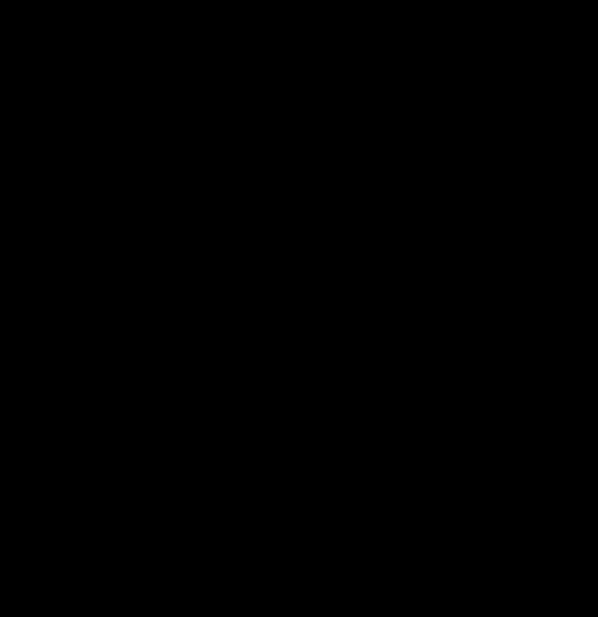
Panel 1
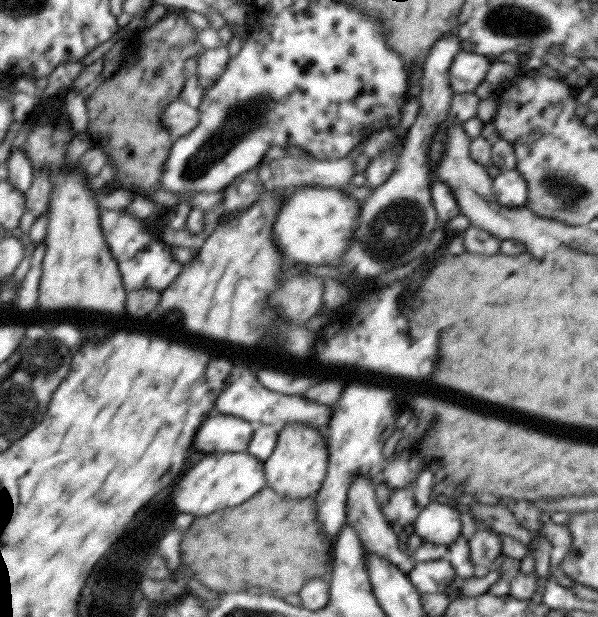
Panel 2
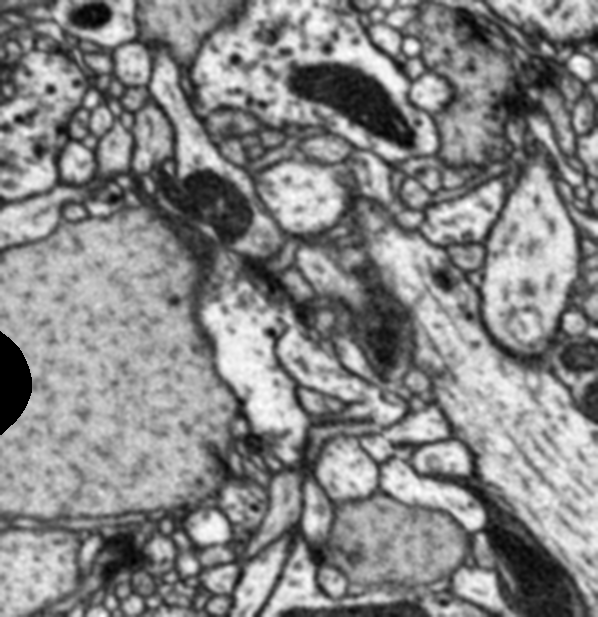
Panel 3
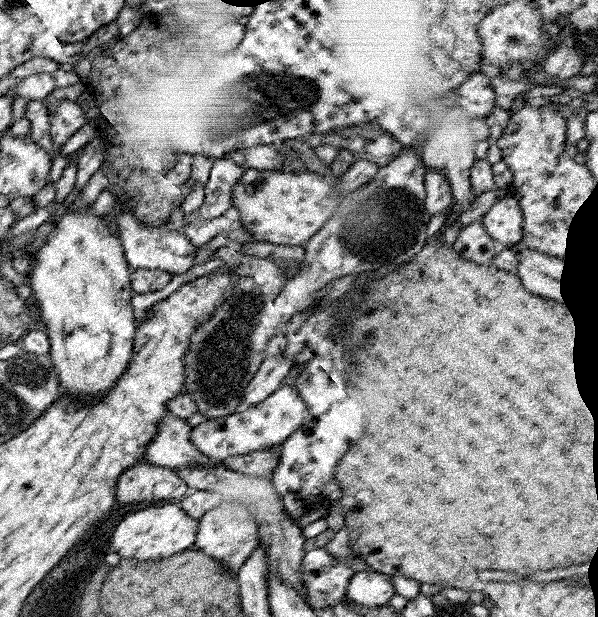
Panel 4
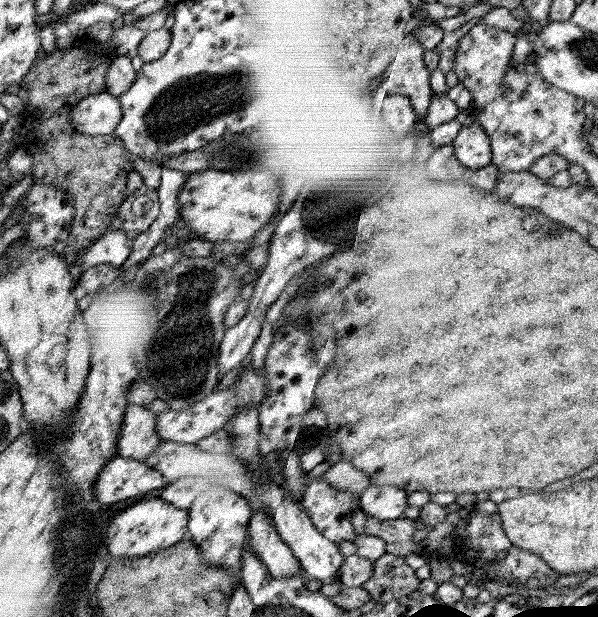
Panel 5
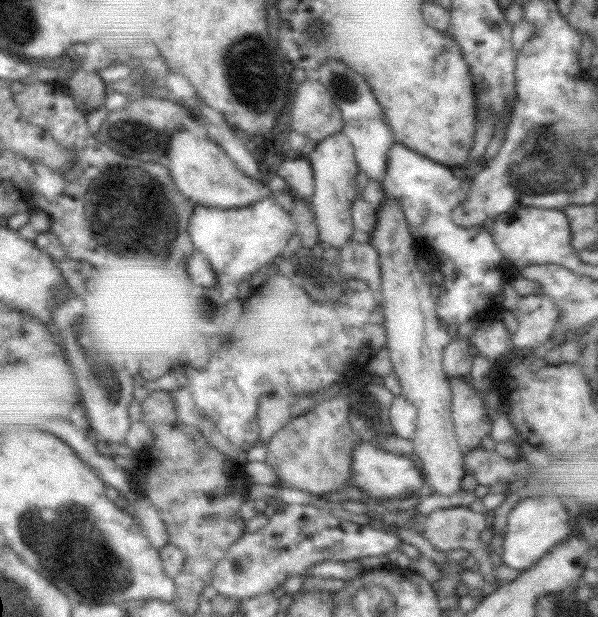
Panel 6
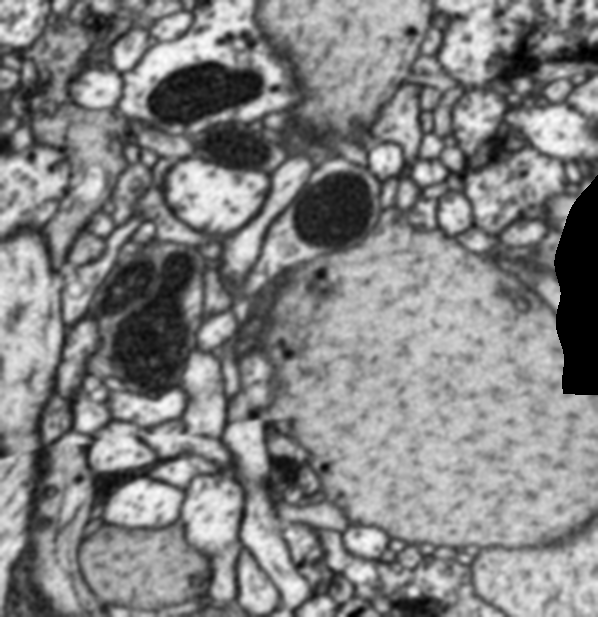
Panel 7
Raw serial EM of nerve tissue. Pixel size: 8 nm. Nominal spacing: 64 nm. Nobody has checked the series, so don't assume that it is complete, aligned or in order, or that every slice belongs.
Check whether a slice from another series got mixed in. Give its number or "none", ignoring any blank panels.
6

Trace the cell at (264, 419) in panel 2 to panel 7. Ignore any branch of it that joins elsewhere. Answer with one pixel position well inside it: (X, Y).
(89, 403)

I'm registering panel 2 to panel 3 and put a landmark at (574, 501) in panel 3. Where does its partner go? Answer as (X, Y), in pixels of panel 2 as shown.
(88, 495)

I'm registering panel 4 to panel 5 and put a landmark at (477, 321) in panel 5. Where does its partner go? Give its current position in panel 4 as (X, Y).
(481, 397)

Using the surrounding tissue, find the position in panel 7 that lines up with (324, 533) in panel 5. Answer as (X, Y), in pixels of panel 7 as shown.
(297, 567)

